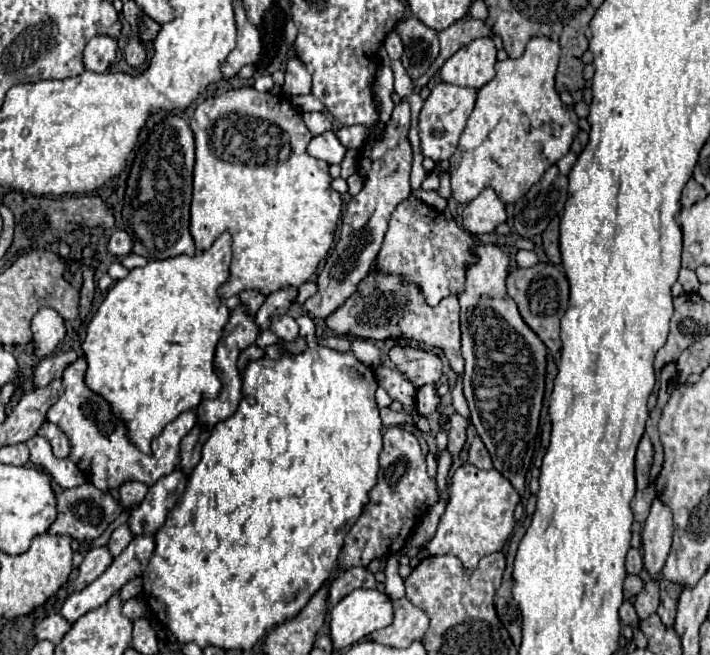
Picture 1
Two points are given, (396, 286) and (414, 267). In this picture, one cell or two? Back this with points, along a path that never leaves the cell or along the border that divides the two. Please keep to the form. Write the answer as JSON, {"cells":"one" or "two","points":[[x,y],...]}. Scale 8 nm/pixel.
{"cells":"two","points":[[374,265],[380,271],[404,276],[408,281],[414,282],[422,289],[426,303],[432,307],[438,305],[442,299],[450,295],[459,296]]}

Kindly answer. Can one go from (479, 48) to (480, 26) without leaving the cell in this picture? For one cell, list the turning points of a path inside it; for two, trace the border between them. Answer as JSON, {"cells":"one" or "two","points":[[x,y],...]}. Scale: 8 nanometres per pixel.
{"cells":"two","points":[[438,77],[442,65],[456,51],[468,45],[474,39],[490,37]]}

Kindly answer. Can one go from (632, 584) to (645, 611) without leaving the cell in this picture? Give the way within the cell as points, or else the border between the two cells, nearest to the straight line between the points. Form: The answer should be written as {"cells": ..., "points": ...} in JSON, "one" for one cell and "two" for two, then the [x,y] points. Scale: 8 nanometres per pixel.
{"cells":"two","points":[[632,601],[633,598],[635,598],[635,596],[638,595],[638,593],[640,593],[640,591],[642,591],[642,589],[644,588],[645,579]]}

